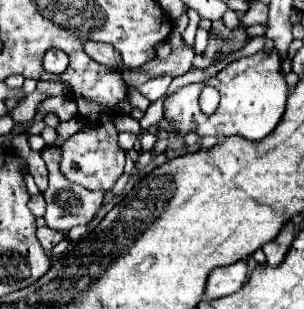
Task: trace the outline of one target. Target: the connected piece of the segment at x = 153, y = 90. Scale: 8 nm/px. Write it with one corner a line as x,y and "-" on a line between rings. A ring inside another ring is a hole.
160,75
160,77
156,77
156,79
150,79
150,81
144,83
142,87
138,87
138,91
140,91
144,97
148,97
150,101
156,101
156,99
160,99
160,97
166,95
170,83
172,83
172,77

